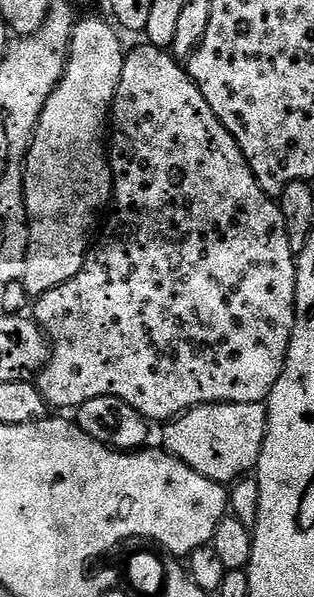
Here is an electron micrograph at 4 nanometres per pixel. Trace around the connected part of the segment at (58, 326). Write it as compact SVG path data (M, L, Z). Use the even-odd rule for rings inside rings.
M150 44L142 45L137 47L136 50L128 49L126 51L123 59L121 80L117 84L115 99L111 102L111 112L109 115L109 157L113 175L113 210L115 206L115 219L111 222L111 235L100 246L95 244L88 249L85 264L81 268L81 272L77 272L77 276L73 276L73 280L61 284L56 290L50 290L49 292L38 295L34 299L35 311L33 311L33 317L51 341L51 357L47 359L47 365L39 371L37 385L39 395L47 402L48 407L51 408L60 406L61 409L67 410L70 406L72 408L83 406L89 400L120 398L121 400L125 400L125 404L132 406L139 415L146 418L148 423L155 424L155 422L159 422L158 424L166 424L178 418L179 415L187 413L188 410L192 410L195 406L208 406L214 402L249 404L250 402L263 402L271 397L271 389L277 384L277 380L281 376L283 365L287 359L287 349L291 343L291 329L295 327L295 267L297 265L297 255L291 251L289 236L287 235L287 225L283 219L283 210L279 207L278 201L259 187L257 180L253 176L253 172L249 168L249 164L245 160L245 156L241 152L241 148L237 144L237 140L233 140L233 136L229 136L229 132L223 127L221 120L217 120L217 116L213 116L213 108L209 108L205 96L201 96L197 84L187 75L187 71L181 65L180 59L176 58L174 54L168 52L166 49Z

